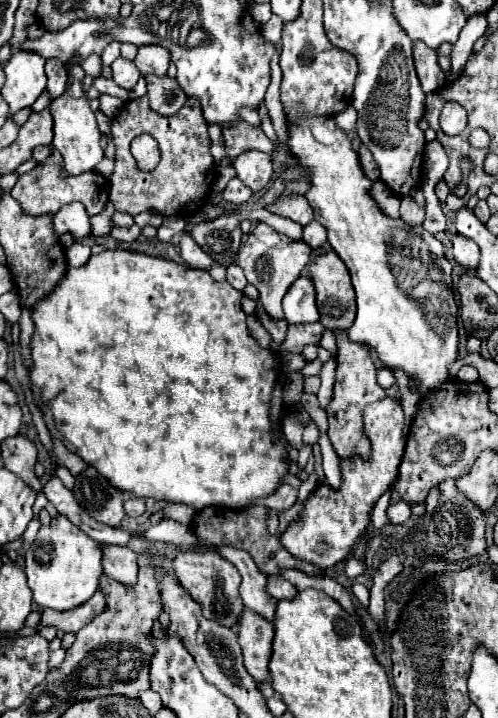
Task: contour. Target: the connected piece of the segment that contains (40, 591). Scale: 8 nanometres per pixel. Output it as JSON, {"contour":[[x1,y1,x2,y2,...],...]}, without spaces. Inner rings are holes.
{"contour":[[56,516,50,526,40,528,24,556,24,566,34,602,40,608,64,612,84,604,98,590,98,578,102,574,102,544,88,538,80,528,66,520,66,516]]}

